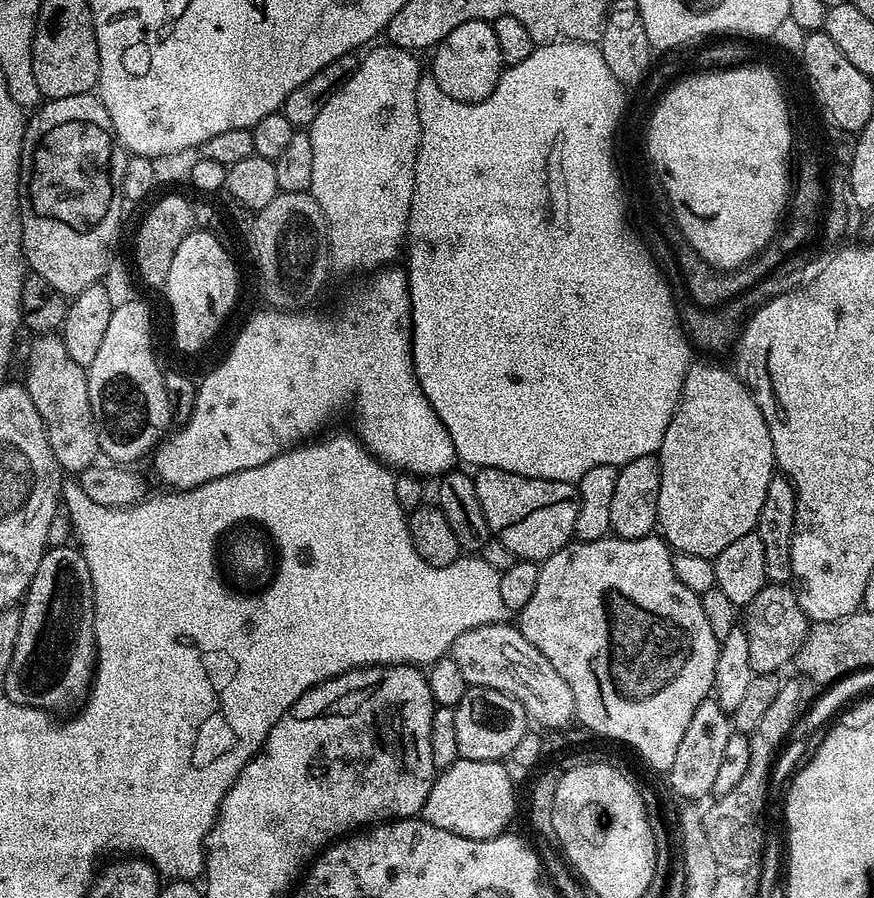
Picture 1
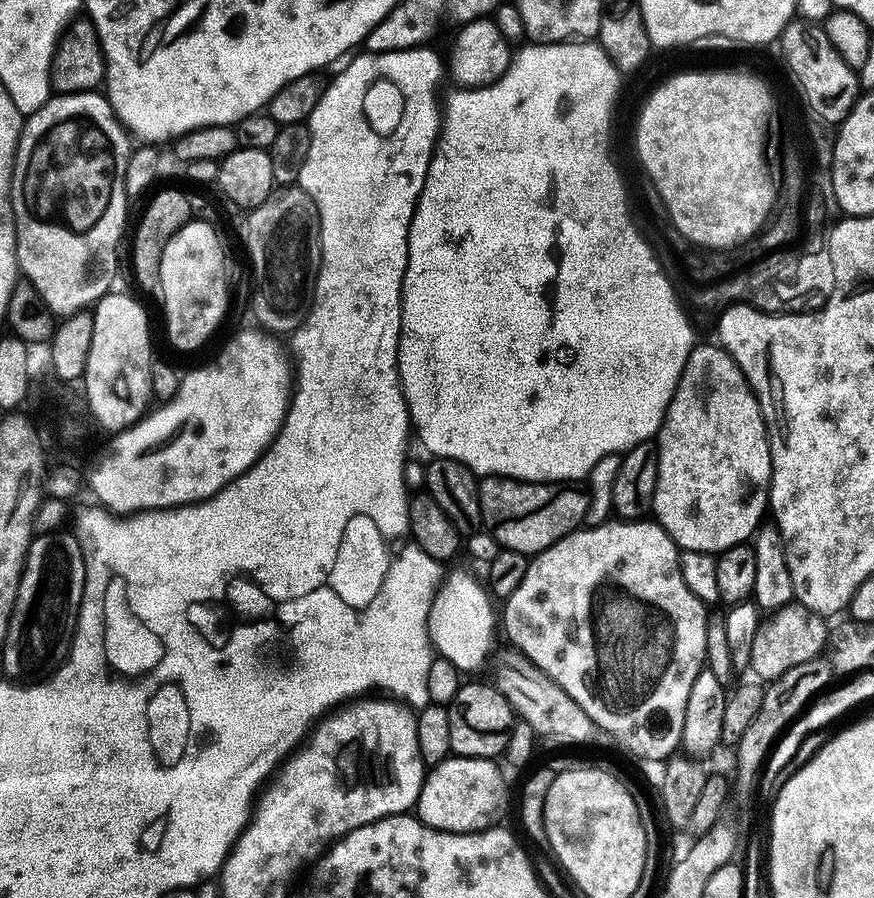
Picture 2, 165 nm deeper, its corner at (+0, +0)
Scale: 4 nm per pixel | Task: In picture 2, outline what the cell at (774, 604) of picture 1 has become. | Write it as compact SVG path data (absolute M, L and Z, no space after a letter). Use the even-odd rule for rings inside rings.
M795 602L782 606L763 621L754 634L754 646L750 649L748 668L764 682L771 682L786 674L802 662L810 662L825 651L830 640L829 621L814 610ZM824 648L824 651L822 651ZM764 679L764 680L763 680Z

